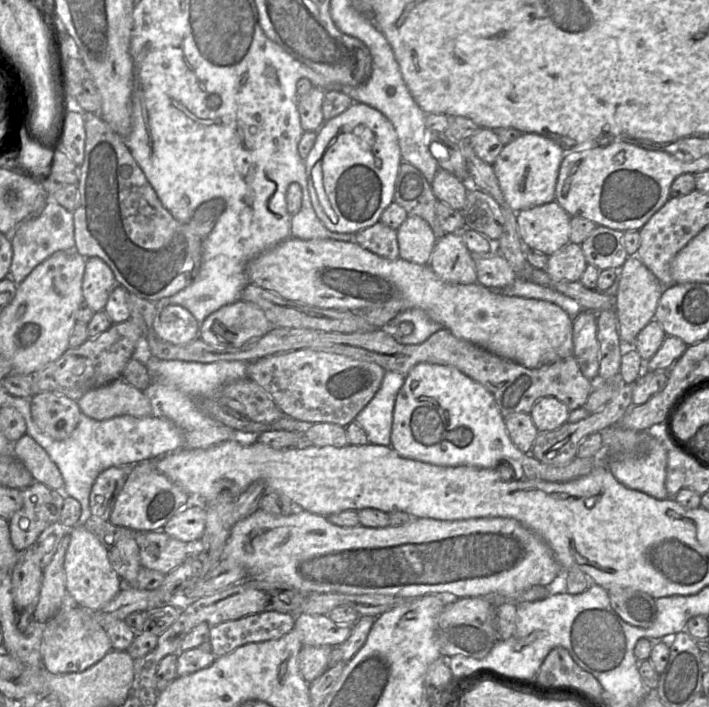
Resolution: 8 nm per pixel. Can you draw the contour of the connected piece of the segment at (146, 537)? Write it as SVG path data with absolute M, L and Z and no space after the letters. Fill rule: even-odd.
M163 530L140 533L136 540L142 568L156 570L164 575L179 567L191 552L197 551L197 543L185 543Z

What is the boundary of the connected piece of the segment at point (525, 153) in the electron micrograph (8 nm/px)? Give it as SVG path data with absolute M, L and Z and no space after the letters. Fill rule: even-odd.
M536 134L521 135L503 146L492 164L506 203L514 212L555 201L555 188L564 150L553 140Z

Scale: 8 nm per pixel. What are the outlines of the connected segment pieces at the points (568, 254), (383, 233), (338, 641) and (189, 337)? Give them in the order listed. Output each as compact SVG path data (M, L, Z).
M569 242L556 253L548 256L545 272L555 280L577 282L587 262L579 244Z
M380 221L355 233L355 242L383 258L397 259L399 257L397 231Z
M298 614L295 629L302 633L304 645L341 646L350 636L353 625L337 624L328 615Z
M175 304L158 308L153 322L155 334L163 341L183 345L199 337L201 325L184 307Z

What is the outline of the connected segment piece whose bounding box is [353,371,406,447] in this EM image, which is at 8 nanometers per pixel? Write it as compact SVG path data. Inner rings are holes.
M386 371L379 390L353 421L364 429L370 443L391 446L395 401L405 377Z

